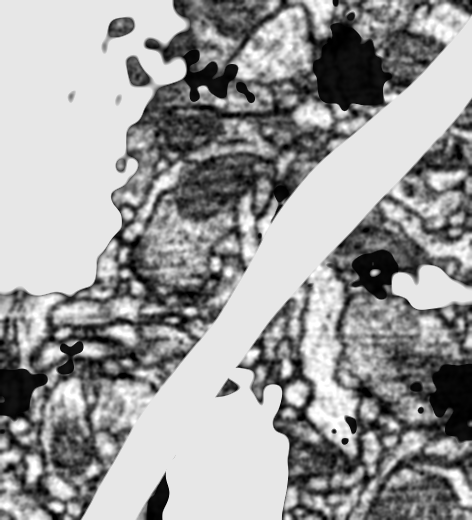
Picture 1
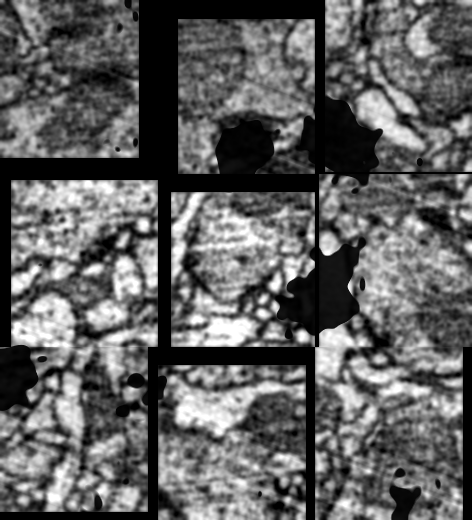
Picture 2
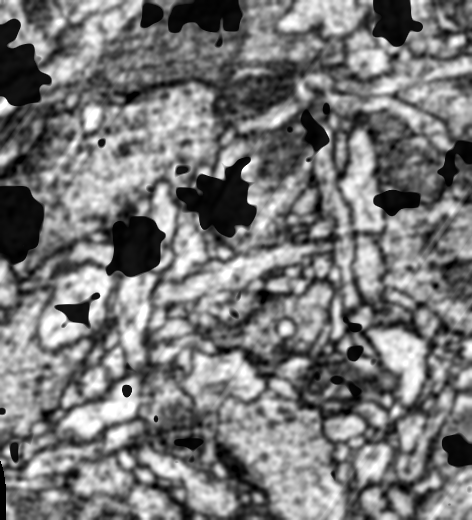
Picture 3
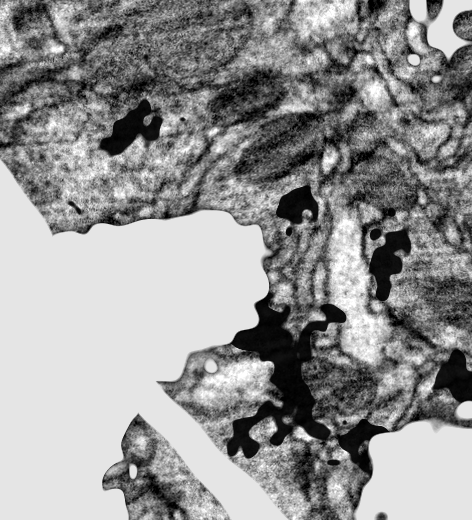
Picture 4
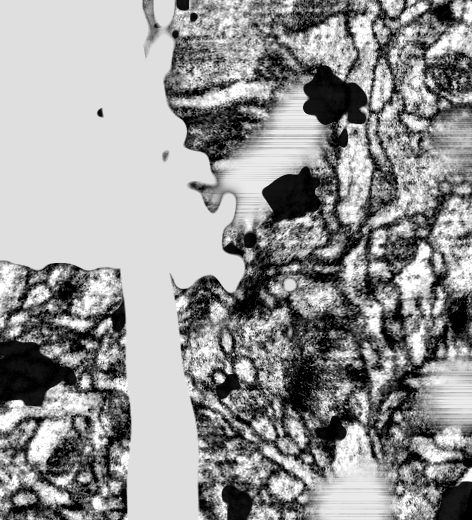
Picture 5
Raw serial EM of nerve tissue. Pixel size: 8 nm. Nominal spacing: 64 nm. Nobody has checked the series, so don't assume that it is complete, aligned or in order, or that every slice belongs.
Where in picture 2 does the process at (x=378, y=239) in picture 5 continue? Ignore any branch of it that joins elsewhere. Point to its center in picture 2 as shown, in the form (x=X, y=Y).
(x=348, y=225)

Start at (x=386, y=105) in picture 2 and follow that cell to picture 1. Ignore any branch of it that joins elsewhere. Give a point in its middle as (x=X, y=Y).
(x=311, y=116)

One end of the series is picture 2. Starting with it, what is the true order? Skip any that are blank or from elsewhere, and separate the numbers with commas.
2, 4, 1, 3, 5

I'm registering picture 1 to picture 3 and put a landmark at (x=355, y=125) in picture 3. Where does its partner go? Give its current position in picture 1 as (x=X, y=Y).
(x=278, y=169)

